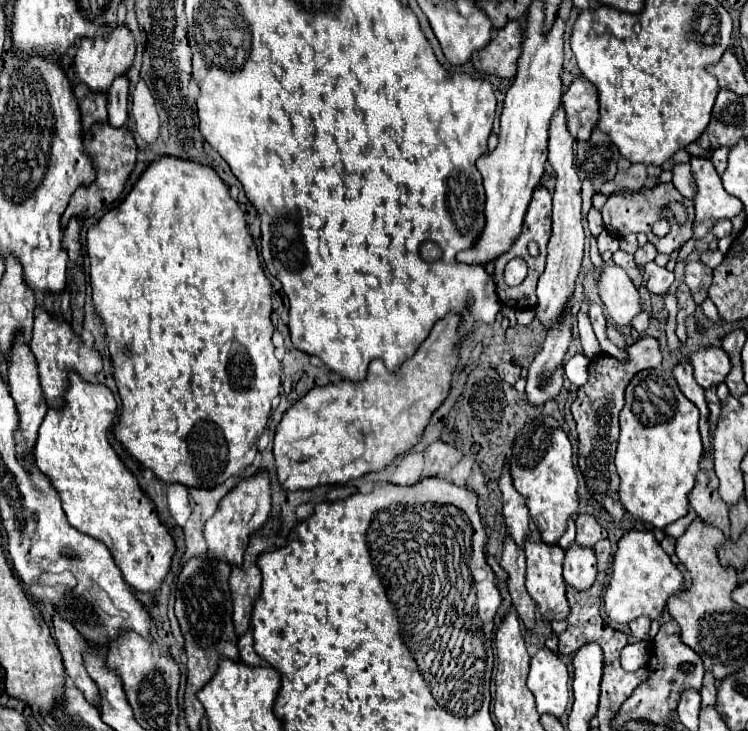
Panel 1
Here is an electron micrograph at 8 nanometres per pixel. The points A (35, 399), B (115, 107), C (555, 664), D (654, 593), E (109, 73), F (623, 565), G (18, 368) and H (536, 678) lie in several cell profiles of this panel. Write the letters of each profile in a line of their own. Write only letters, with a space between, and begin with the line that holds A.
A G
B
C H
D F
E

